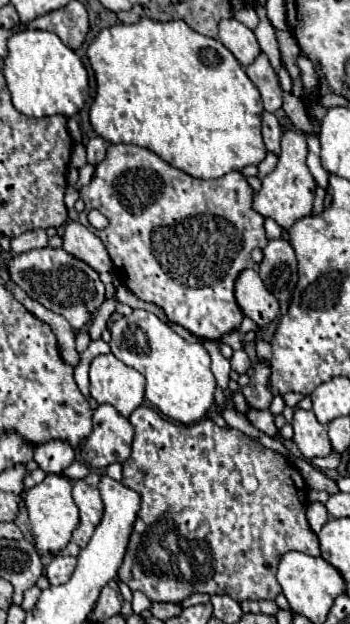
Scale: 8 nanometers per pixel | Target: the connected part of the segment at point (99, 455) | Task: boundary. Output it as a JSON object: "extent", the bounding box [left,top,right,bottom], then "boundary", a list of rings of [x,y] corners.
{"extent":[80,405,134,469],"boundary":[[[98,405],[94,409],[94,427],[84,441],[80,455],[92,469],[104,469],[112,463],[124,463],[130,457],[134,429],[112,405]]]}

